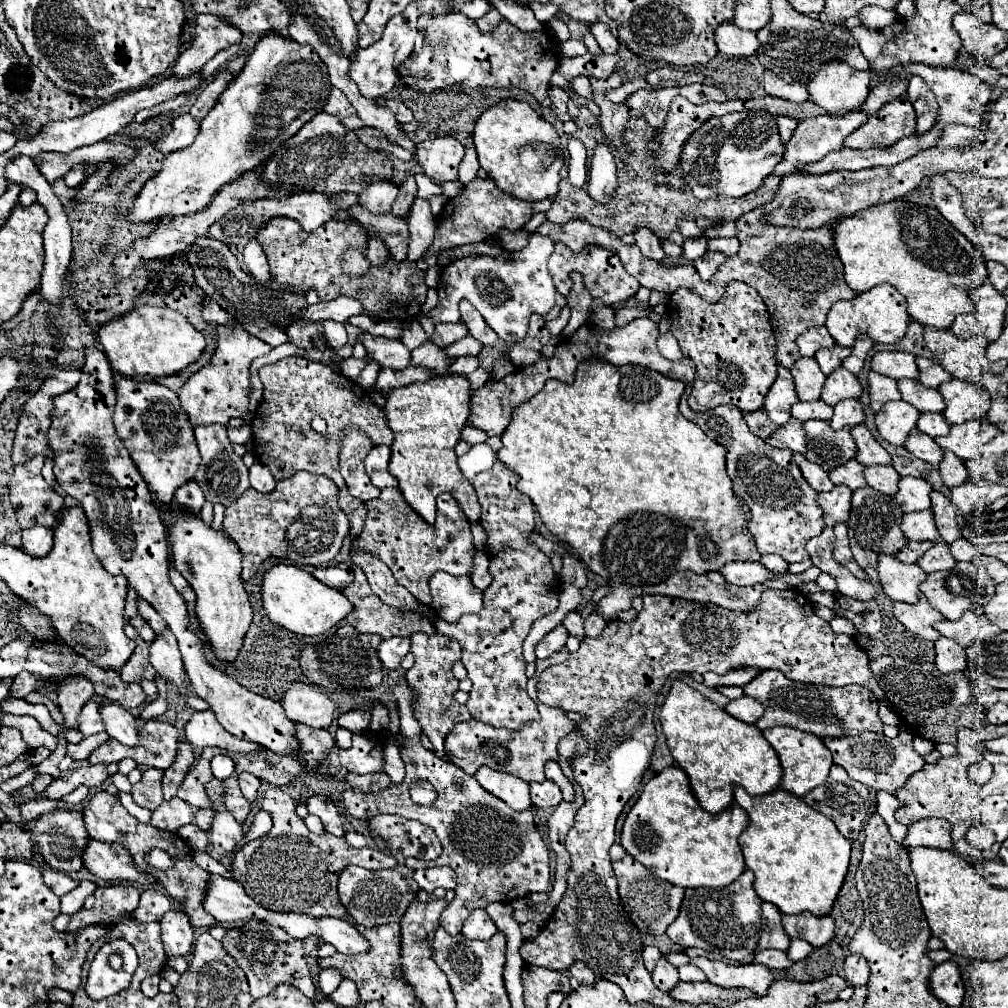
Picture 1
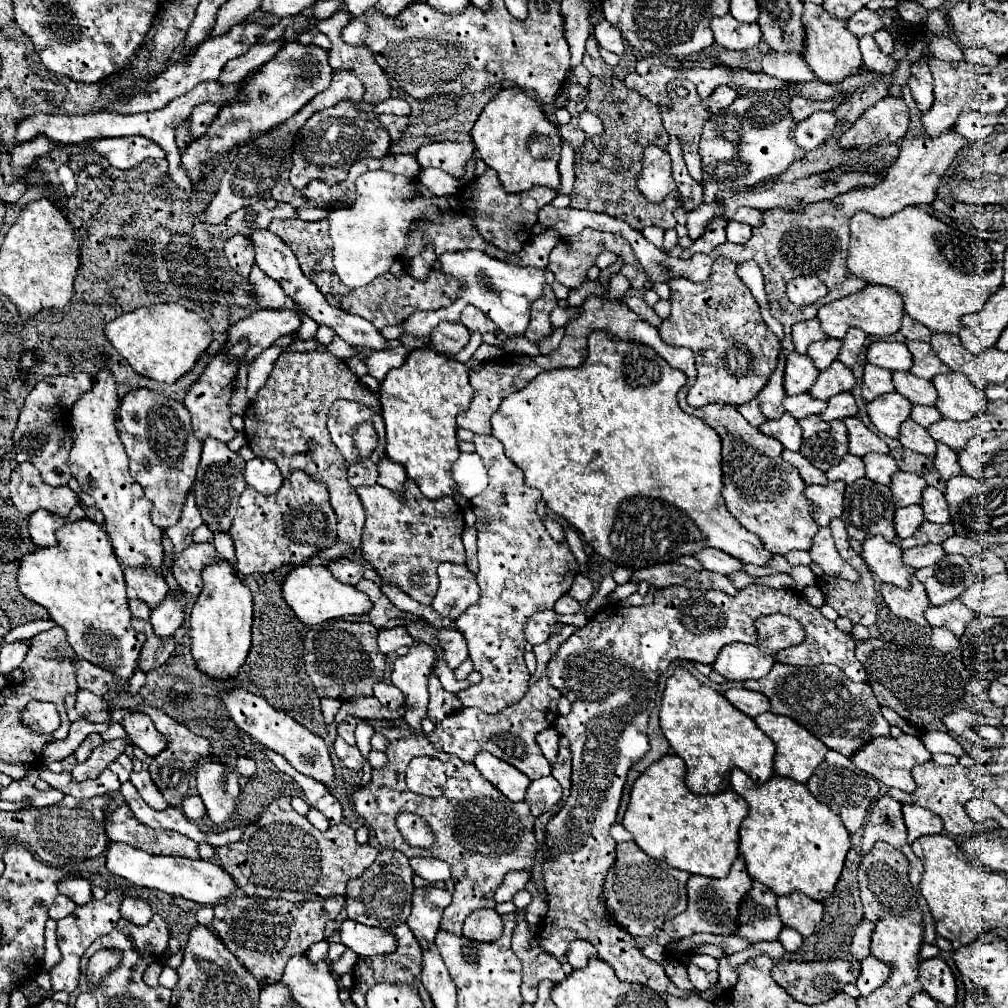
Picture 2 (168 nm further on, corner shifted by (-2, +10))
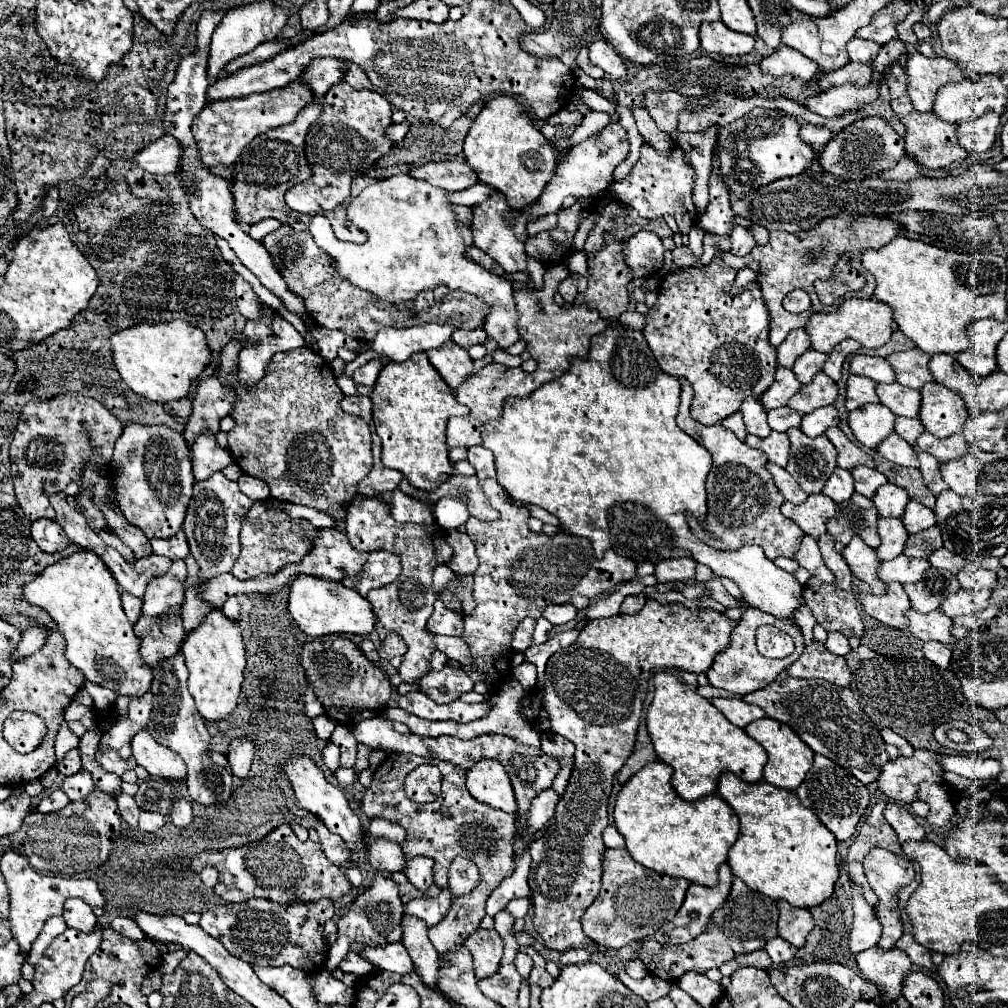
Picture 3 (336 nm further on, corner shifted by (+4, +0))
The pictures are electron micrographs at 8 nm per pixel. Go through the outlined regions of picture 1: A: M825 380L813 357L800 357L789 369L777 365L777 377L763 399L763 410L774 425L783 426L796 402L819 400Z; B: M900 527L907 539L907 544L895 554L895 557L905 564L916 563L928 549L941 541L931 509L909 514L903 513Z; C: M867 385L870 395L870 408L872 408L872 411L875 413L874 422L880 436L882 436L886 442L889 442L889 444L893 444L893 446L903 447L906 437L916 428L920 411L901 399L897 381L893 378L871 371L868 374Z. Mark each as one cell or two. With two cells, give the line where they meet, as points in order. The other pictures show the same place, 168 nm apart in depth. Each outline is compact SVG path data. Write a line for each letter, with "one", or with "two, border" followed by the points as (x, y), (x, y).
A: two, border (789, 369), (794, 395), (799, 400)
B: two, border (907, 541), (933, 540), (935, 542)
C: two, border (901, 399), (889, 400), (874, 412)

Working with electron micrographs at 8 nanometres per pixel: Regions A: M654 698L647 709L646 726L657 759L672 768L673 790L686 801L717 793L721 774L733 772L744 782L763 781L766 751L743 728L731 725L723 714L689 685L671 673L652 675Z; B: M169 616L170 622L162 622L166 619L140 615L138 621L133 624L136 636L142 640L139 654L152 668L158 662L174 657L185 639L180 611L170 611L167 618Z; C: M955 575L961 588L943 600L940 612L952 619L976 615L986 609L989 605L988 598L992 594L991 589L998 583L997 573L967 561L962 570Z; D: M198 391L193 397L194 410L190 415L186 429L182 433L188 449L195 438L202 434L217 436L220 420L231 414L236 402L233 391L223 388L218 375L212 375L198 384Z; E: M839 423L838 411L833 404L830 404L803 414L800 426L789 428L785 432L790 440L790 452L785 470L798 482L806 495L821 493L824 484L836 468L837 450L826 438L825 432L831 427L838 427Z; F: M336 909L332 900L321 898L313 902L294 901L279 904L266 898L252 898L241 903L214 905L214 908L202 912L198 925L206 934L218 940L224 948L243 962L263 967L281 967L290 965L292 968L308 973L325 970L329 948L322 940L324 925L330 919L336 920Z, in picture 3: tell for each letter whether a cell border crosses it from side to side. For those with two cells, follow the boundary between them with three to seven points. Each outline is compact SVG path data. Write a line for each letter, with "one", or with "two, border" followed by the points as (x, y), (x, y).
A: one
B: one
C: two, border (961, 588), (976, 589), (990, 589)
D: one
E: two, border (799, 426), (810, 437), (816, 437), (820, 434), (824, 435)
F: one

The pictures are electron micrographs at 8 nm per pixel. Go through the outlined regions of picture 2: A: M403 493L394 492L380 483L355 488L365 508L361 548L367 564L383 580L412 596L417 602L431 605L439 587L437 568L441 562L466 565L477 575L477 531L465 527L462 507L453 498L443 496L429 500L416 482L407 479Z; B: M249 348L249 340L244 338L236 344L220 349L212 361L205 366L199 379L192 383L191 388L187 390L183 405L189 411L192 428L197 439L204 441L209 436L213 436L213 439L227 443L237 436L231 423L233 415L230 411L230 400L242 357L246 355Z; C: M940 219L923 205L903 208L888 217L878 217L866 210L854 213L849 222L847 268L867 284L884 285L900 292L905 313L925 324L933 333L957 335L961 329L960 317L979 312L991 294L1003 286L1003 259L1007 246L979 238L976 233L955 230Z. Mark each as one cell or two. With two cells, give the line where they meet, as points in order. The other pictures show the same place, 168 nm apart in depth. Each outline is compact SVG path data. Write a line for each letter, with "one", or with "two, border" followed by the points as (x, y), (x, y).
A: two, border (465, 527), (461, 531), (465, 564)
B: one
C: one

